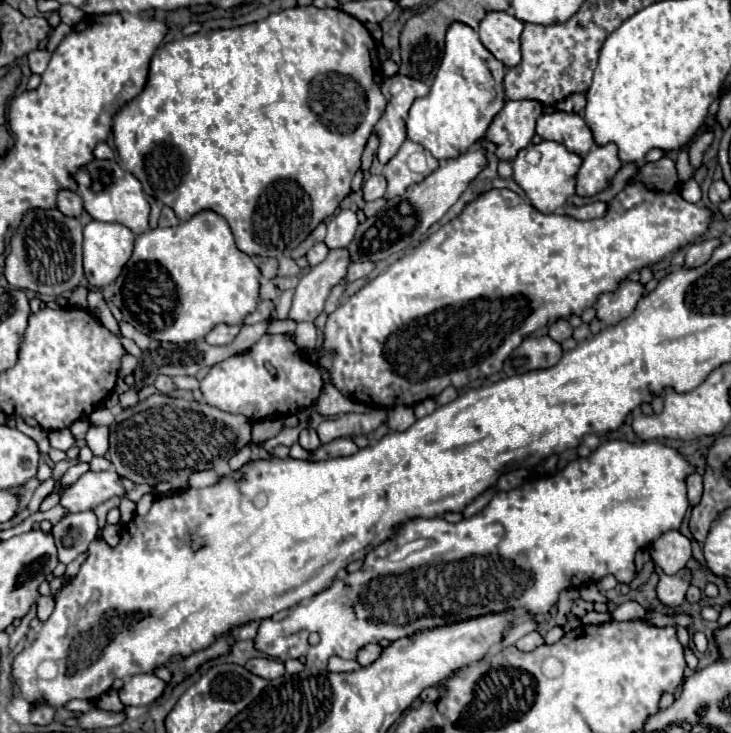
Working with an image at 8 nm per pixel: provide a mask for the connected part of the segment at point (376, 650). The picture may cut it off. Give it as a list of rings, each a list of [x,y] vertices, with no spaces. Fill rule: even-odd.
[[[368,644],[368,646],[364,646],[364,648],[358,652],[358,662],[360,662],[360,666],[370,666],[370,664],[380,656],[380,650],[382,650],[380,644]]]

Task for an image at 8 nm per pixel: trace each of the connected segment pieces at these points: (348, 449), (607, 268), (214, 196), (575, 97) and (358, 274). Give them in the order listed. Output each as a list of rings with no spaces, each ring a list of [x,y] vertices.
[[[336,438],[328,444],[322,444],[318,450],[314,450],[308,458],[308,462],[322,462],[328,458],[340,458],[340,456],[352,456],[358,452],[358,446],[348,438]]]
[[[626,184],[626,188],[620,194],[616,194],[614,200],[610,202],[606,216],[598,218],[598,220],[588,220],[588,222],[580,222],[566,214],[544,214],[544,212],[536,210],[532,204],[528,204],[516,192],[506,190],[506,188],[504,190],[492,188],[492,190],[488,190],[488,194],[480,194],[480,198],[476,198],[476,202],[466,204],[460,216],[456,216],[454,220],[444,224],[438,232],[434,232],[426,240],[422,240],[414,252],[396,260],[384,274],[378,274],[376,278],[372,278],[366,286],[362,286],[356,294],[352,294],[344,304],[340,304],[332,314],[328,314],[328,320],[322,330],[324,342],[322,342],[322,356],[318,360],[318,368],[322,372],[330,374],[330,384],[336,386],[346,398],[368,404],[368,406],[392,410],[396,406],[414,406],[426,398],[436,398],[448,386],[462,388],[478,378],[488,378],[488,376],[500,372],[504,358],[508,358],[508,354],[516,346],[520,346],[520,342],[524,338],[546,336],[550,326],[556,320],[560,320],[560,318],[568,320],[572,314],[580,316],[586,308],[594,306],[594,302],[598,300],[600,294],[614,290],[618,282],[626,280],[632,270],[640,270],[644,266],[660,262],[662,258],[680,250],[684,244],[690,244],[692,240],[702,236],[708,228],[708,222],[710,222],[710,212],[706,208],[688,204],[676,192],[672,192],[672,194],[648,192],[640,184]]]
[[[296,6],[290,10],[270,14],[268,18],[246,24],[246,26],[238,26],[230,30],[200,31],[189,36],[182,36],[156,50],[150,62],[146,88],[142,90],[140,96],[130,100],[114,116],[114,124],[112,124],[114,144],[122,160],[122,166],[138,178],[138,182],[142,184],[142,190],[148,196],[170,206],[182,222],[192,218],[200,210],[212,210],[226,218],[236,238],[236,246],[244,254],[248,256],[278,254],[280,258],[280,254],[284,254],[286,250],[296,248],[324,218],[332,216],[336,208],[340,206],[340,202],[352,192],[350,184],[356,170],[360,168],[364,144],[386,108],[386,100],[380,92],[382,78],[380,78],[378,66],[380,62],[376,54],[376,44],[370,32],[366,30],[366,26],[358,22],[354,16],[338,8],[320,10],[314,6]]]
[[[570,94],[568,98],[564,98],[564,102],[558,104],[560,110],[576,112],[576,114],[582,114],[584,112],[584,106],[586,106],[586,96],[584,94]]]
[[[354,262],[354,264],[350,264],[346,282],[352,282],[352,280],[356,280],[356,278],[364,278],[364,276],[368,276],[368,274],[374,270],[374,266],[376,266],[374,262]]]

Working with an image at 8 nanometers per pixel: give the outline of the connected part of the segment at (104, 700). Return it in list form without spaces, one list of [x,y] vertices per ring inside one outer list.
[[[108,690],[106,694],[102,694],[102,696],[96,700],[96,706],[102,708],[102,710],[112,710],[112,712],[124,708],[122,702],[118,700],[118,692],[116,692],[116,690]]]

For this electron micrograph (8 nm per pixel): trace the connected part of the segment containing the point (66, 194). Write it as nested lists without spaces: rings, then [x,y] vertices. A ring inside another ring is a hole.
[[[60,190],[58,192],[58,210],[62,214],[68,214],[72,218],[80,218],[84,212],[84,202],[76,192],[70,190]]]

